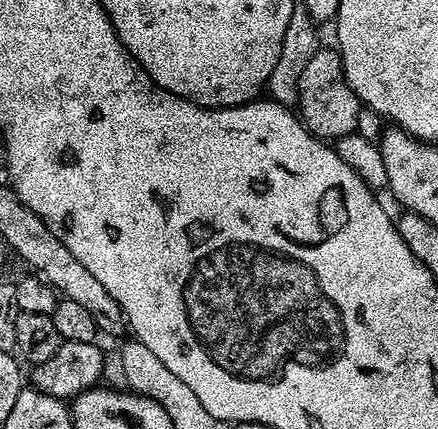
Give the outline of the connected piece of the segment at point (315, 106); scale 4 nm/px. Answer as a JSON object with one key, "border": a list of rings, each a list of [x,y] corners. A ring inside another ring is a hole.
{"border":[[[321,47],[319,52],[306,62],[306,70],[302,70],[302,78],[296,91],[298,115],[304,121],[304,127],[313,136],[319,136],[325,142],[335,142],[341,136],[350,136],[357,131],[360,124],[362,105],[344,73],[344,64],[335,47]]]}

